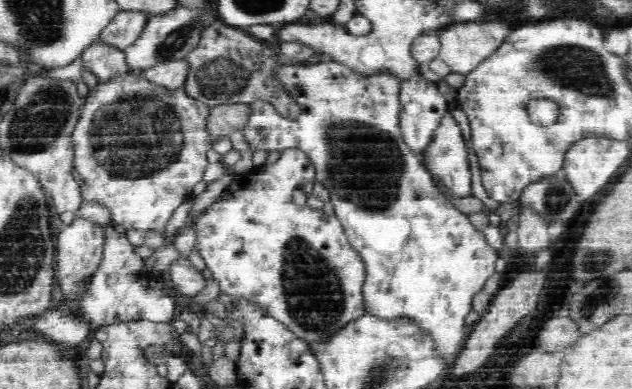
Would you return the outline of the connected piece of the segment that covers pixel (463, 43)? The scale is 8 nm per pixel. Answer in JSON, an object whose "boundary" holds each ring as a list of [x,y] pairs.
{"boundary":[[[485,20],[453,23],[444,28],[438,36],[441,41],[441,50],[438,56],[450,66],[452,72],[467,75],[483,60],[489,58],[489,55],[498,48],[509,31],[505,24],[489,24],[489,21]]]}

